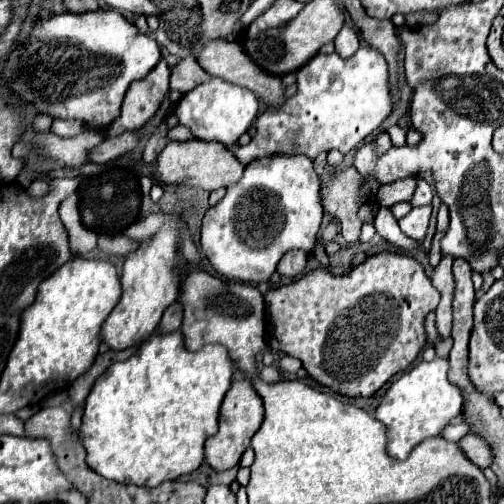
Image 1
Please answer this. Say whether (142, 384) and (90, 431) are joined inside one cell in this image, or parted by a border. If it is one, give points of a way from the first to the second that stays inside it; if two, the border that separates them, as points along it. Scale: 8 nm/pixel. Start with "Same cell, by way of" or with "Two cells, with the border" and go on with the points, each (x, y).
Same cell, by way of (115, 404), (105, 419)

